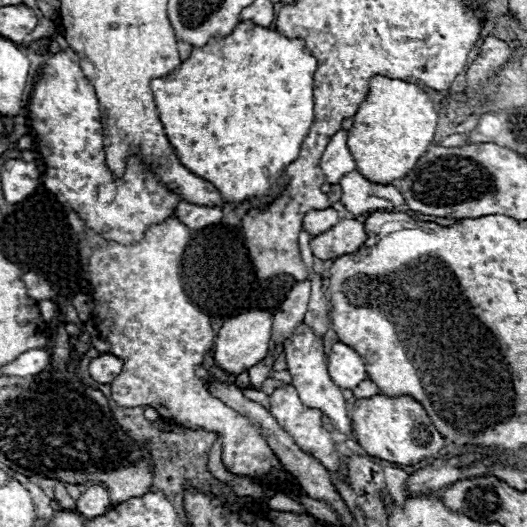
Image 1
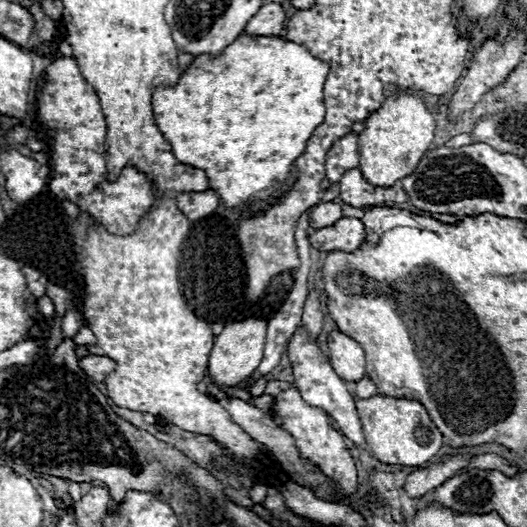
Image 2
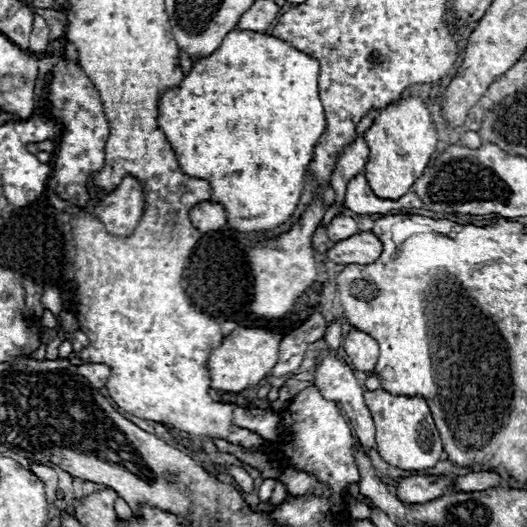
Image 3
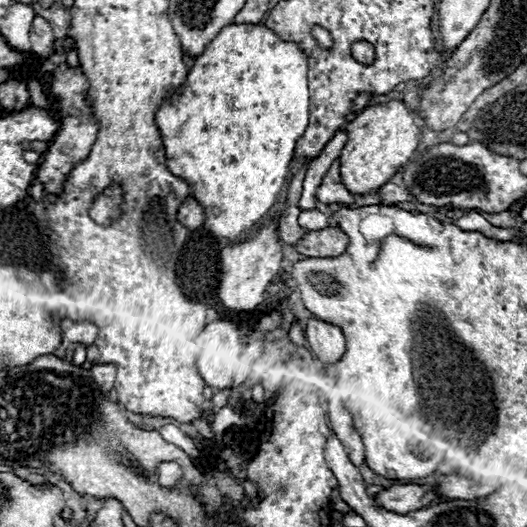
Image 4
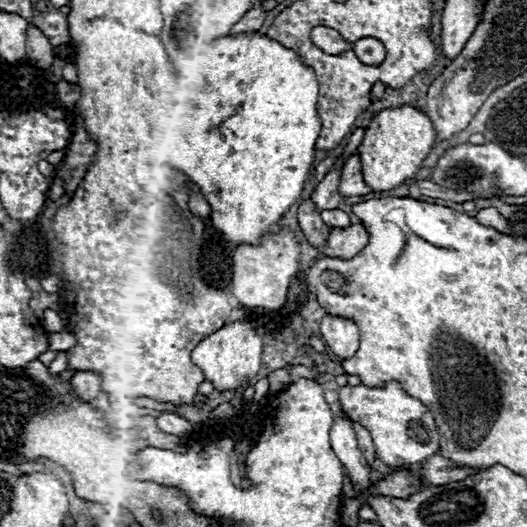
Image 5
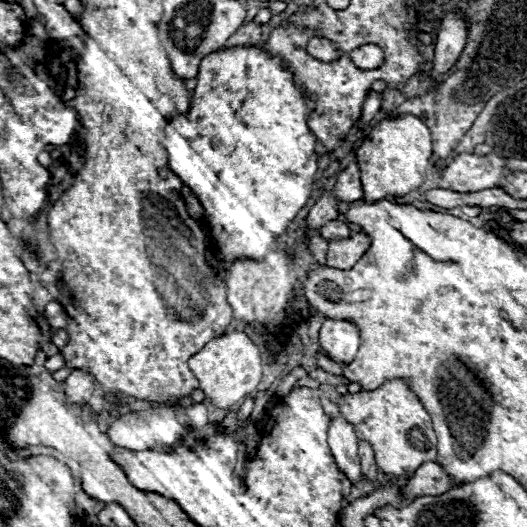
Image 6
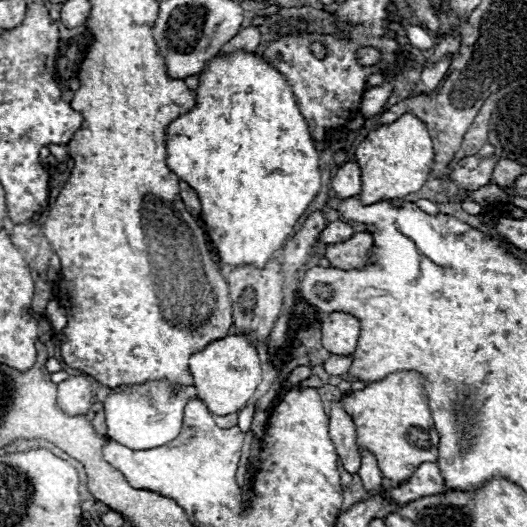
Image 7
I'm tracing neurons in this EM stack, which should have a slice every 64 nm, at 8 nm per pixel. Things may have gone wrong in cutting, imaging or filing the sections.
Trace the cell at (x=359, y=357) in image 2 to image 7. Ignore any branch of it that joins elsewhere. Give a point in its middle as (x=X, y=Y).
(x=340, y=332)

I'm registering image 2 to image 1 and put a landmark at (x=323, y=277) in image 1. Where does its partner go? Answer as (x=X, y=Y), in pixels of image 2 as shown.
(x=321, y=269)

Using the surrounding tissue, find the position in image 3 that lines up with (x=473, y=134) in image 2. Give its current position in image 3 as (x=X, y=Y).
(x=478, y=129)

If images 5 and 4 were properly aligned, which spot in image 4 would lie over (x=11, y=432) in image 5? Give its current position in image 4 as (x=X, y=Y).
(x=21, y=431)

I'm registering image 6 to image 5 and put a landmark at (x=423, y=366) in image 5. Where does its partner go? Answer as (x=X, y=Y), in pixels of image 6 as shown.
(x=422, y=373)

